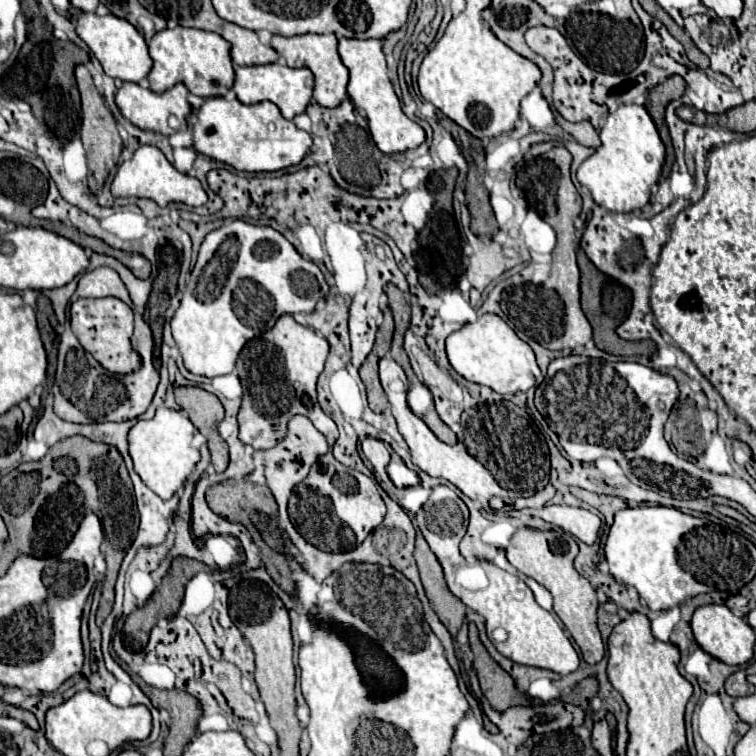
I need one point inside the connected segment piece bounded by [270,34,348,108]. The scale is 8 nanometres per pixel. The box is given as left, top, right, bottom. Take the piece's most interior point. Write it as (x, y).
(318, 52)

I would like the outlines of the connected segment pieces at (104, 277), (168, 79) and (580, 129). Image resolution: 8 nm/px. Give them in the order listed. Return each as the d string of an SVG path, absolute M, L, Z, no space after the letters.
M96 268L82 274L74 298L104 298L104 296L114 296L130 306L126 286L112 268Z
M166 28L154 34L150 40L150 58L154 66L148 74L150 88L154 92L164 92L174 84L182 82L192 94L210 98L210 96L224 96L234 82L234 70L230 60L230 44L216 32L206 32L198 28Z
M556 114L556 122L564 128L564 132L568 132L570 136L574 136L580 144L584 146L592 146L592 148L598 148L600 146L600 138L598 138L598 132L594 130L594 126L590 122L578 122L578 124L572 124L564 118L560 118Z

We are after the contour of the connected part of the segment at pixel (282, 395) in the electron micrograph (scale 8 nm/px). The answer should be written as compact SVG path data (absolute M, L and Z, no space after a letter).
M280 316L272 330L246 342L236 362L236 372L244 388L244 400L238 412L240 440L244 444L250 444L254 450L272 448L272 440L282 438L282 410L306 410L302 414L308 416L316 428L320 428L330 446L334 444L334 438L338 436L336 424L314 400L316 380L324 370L326 356L326 338L306 326L300 326L292 316Z

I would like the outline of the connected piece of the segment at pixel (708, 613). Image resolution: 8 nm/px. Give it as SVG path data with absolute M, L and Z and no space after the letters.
M710 604L710 606L700 606L696 608L690 626L694 630L694 640L698 642L698 646L708 652L710 656L722 660L724 664L730 666L740 666L746 664L748 660L752 660L754 654L754 630L746 624L744 618L734 616L726 606L718 606L718 604Z

